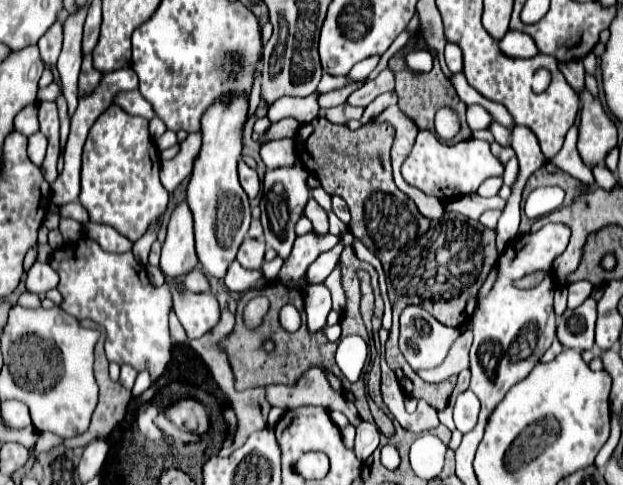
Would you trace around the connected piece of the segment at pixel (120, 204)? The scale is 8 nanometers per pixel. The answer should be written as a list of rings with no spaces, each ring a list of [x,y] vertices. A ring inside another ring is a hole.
[[[111,105],[97,117],[85,141],[79,203],[89,211],[91,221],[111,225],[119,231],[129,231],[129,239],[135,243],[163,215],[167,207],[169,193],[159,181],[159,169],[161,169],[161,159],[149,135],[149,121],[143,117],[131,117],[119,105]]]

